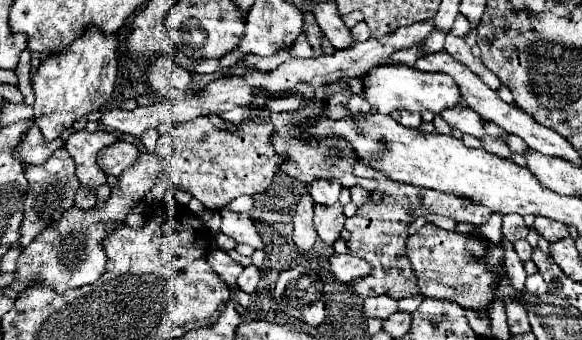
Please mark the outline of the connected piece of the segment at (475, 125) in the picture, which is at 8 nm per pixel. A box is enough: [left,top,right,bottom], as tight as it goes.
[440,106,484,138]

